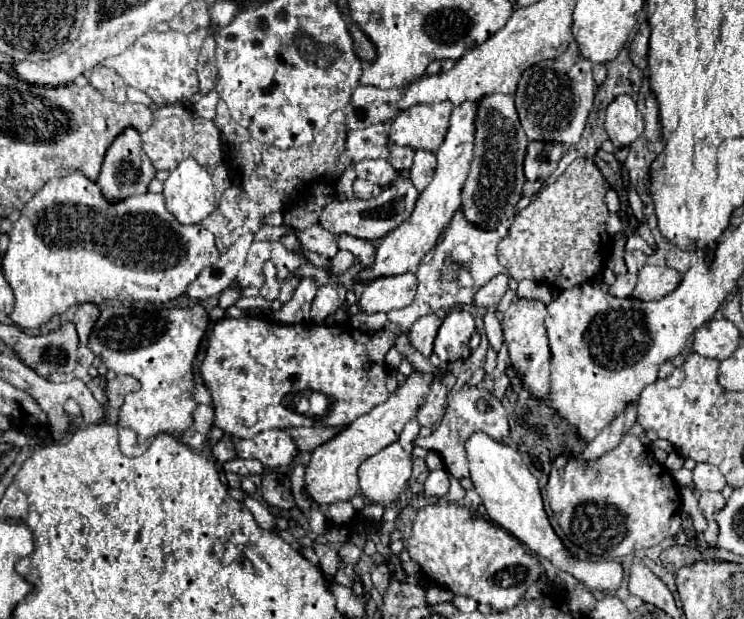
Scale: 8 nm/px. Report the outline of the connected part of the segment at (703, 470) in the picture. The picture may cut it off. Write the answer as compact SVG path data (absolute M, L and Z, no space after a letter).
M697 464L693 470L693 484L699 492L711 492L711 490L723 490L725 476L719 472L713 464Z

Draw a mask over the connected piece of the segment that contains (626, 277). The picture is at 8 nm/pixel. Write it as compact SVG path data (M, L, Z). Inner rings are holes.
M623 274L623 276L617 276L615 284L609 288L609 292L617 298L629 298L633 288L637 284L637 276L635 274Z

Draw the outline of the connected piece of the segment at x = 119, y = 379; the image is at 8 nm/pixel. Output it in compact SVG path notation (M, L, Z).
M115 376L113 380L107 382L105 386L105 394L107 394L107 400L109 400L109 406L119 410L121 404L123 404L123 398L129 394L129 392L135 392L139 388L139 382L133 378L133 376Z

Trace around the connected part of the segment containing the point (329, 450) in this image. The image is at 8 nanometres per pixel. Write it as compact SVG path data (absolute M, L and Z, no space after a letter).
M415 370L411 376L407 376L407 380L393 394L389 394L389 398L383 404L375 406L369 414L359 416L357 420L347 424L341 432L337 432L337 436L333 436L331 440L327 440L325 444L313 450L311 462L307 464L305 482L307 482L309 496L317 504L333 504L341 500L351 500L359 492L359 478L357 478L359 466L369 456L377 454L385 446L399 440L403 426L411 418L415 418L421 404L425 404L425 396L429 394L429 384L433 384L433 376L435 374L423 374Z

